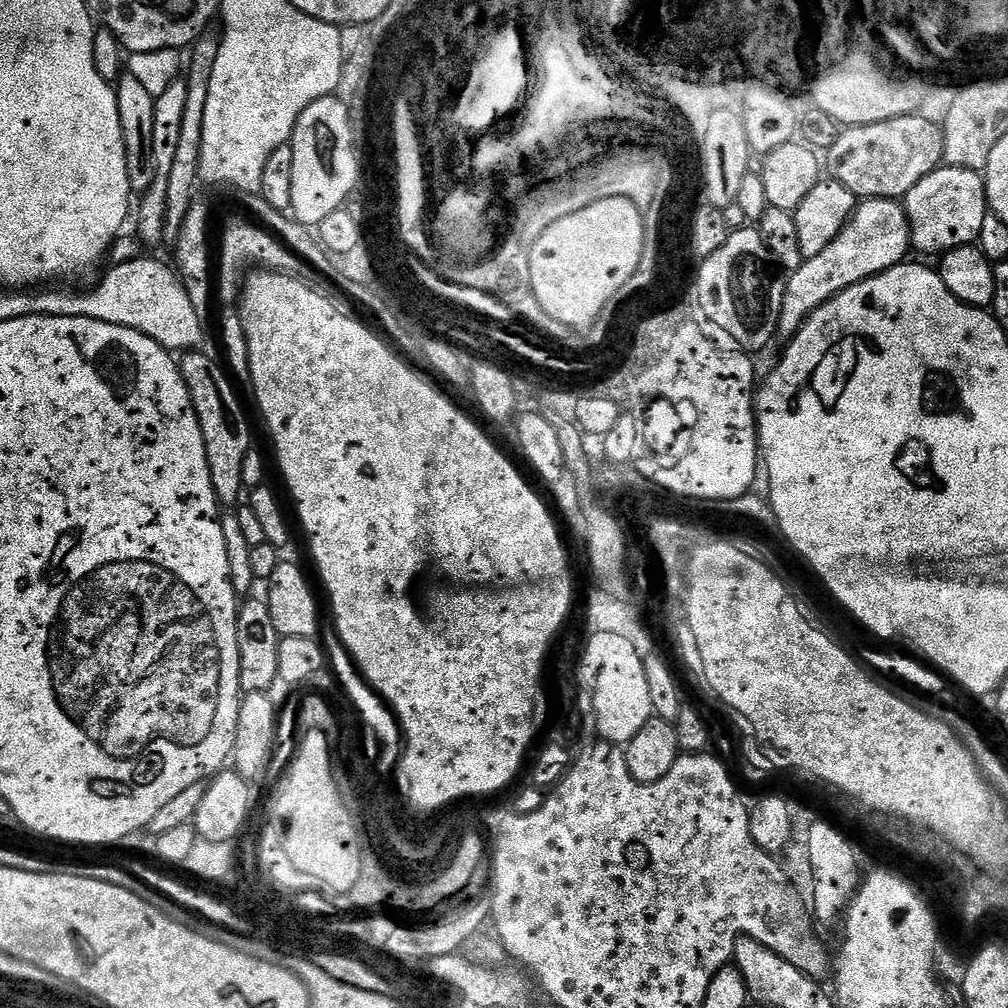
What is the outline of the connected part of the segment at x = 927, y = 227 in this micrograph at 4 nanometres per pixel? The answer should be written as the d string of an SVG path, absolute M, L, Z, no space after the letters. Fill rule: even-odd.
M936 168L904 195L902 203L908 215L912 248L933 258L955 248L975 245L980 239L982 218L990 214L983 175L964 168Z

